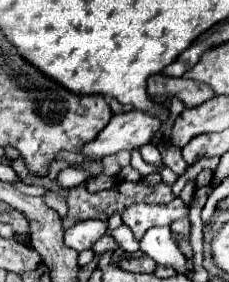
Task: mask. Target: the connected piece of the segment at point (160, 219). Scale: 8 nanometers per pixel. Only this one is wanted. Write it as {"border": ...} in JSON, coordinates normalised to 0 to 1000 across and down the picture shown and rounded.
{"border":[[[760,702],[734,723],[576,723],[541,745],[533,787],[559,794],[585,837],[611,851],[620,830],[690,794],[751,794],[760,780],[821,773],[830,738],[795,702]]]}

